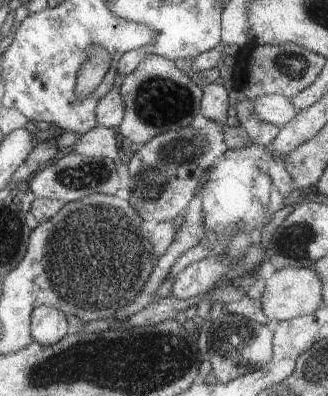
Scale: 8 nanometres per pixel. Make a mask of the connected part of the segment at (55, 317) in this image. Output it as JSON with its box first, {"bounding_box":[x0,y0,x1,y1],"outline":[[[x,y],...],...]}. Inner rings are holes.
{"bounding_box":[32,306,71,346],"outline":[[[38,306],[32,315],[32,341],[51,346],[71,333],[66,314],[61,311]]]}

